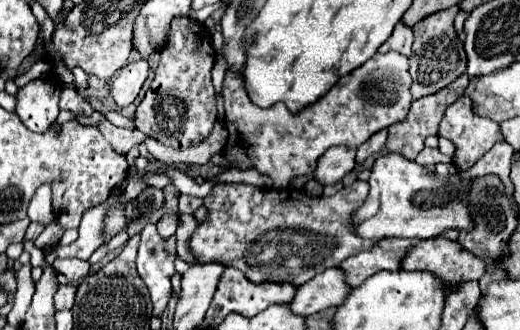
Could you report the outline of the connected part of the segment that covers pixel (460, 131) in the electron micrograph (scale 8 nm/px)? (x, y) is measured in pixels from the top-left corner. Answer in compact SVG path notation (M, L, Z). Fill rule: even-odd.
M459 97L451 107L447 107L445 111L445 117L439 125L439 131L437 131L437 137L445 137L449 139L453 145L455 145L455 153L453 153L453 163L459 171L467 171L475 165L477 159L481 159L495 143L501 143L503 141L503 135L501 135L501 129L495 121L491 119L485 119L485 117L477 117L473 113L473 105L471 105L471 99L469 97Z

